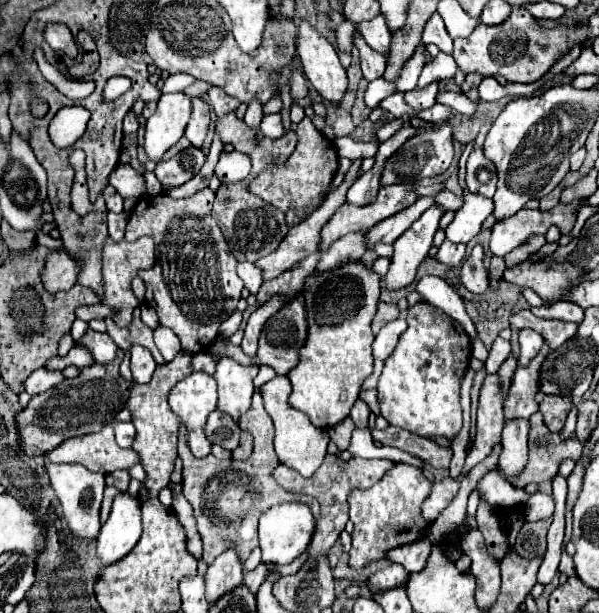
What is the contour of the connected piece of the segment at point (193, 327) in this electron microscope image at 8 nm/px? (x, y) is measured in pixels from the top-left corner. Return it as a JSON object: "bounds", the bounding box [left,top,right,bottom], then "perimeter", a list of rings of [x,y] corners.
{"bounds":[125,188,243,354],"perimeter":[[[209,188],[179,200],[165,192],[157,196],[145,194],[135,204],[125,230],[125,240],[129,242],[147,234],[153,236],[155,266],[151,270],[141,270],[139,274],[147,286],[145,302],[157,310],[161,326],[167,326],[177,334],[181,350],[187,354],[199,354],[211,348],[221,322],[237,310],[243,290],[243,280],[235,272],[237,260],[217,222],[211,218],[213,198],[215,192]]]}

